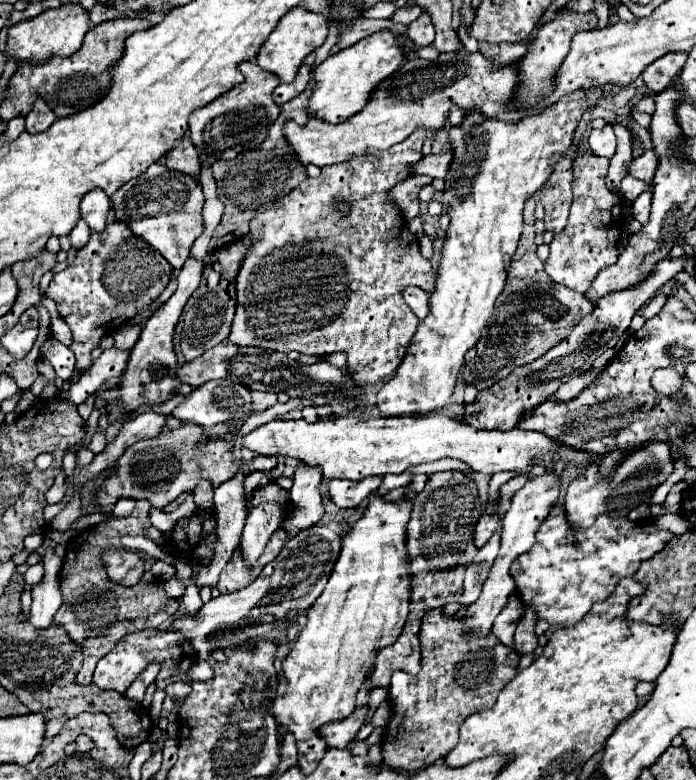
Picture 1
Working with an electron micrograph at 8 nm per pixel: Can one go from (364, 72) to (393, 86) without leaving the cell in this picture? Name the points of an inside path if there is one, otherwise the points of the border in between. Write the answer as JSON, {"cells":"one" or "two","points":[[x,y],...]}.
{"cells":"two","points":[[341,122],[361,111],[369,101],[371,92],[385,78],[393,75],[408,57]]}

